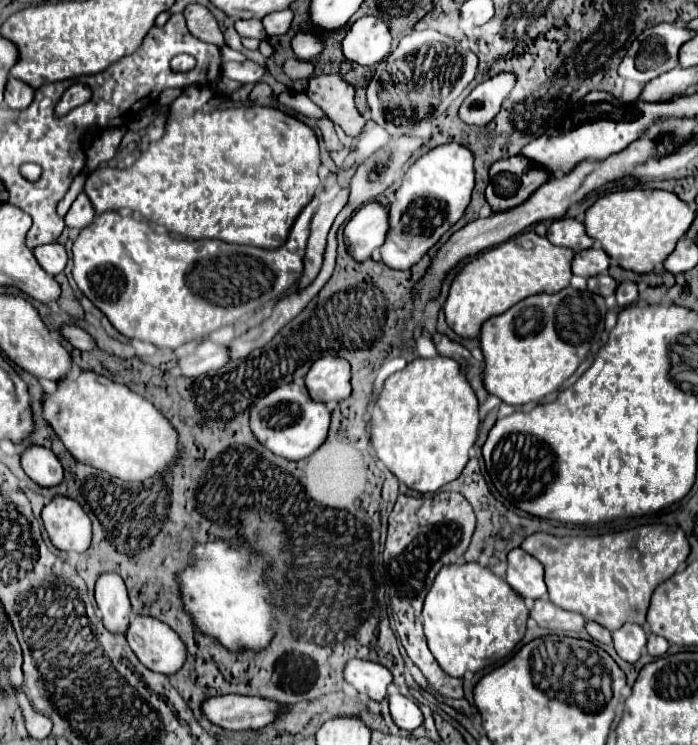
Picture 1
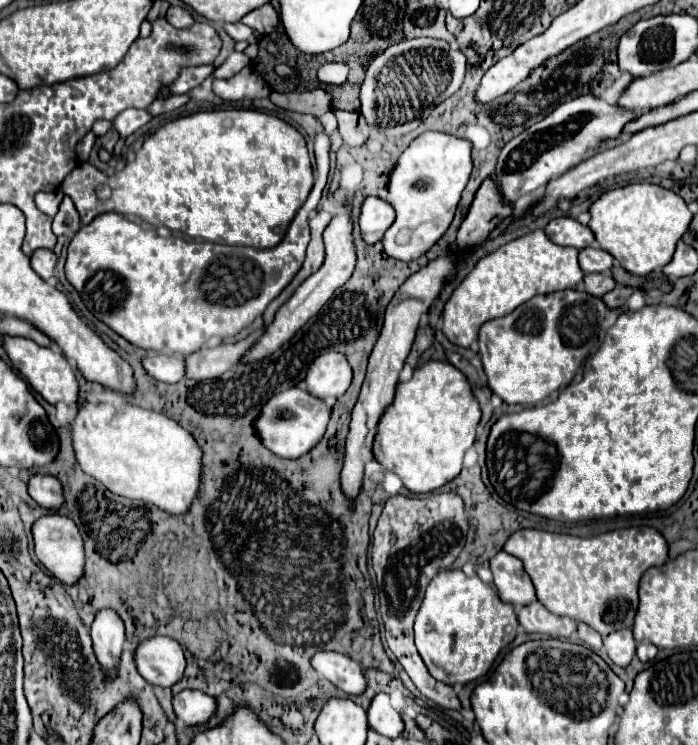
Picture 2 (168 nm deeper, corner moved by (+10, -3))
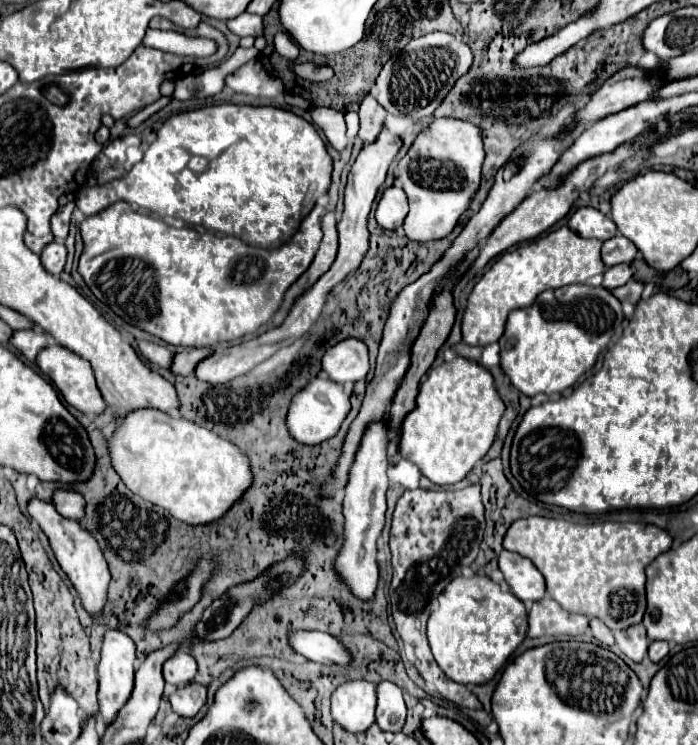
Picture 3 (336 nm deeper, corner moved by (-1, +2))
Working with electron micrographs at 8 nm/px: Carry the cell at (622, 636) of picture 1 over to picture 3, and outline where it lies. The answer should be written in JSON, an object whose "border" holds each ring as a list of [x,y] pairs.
{"border":[[[631,625],[627,629],[615,631],[615,641],[619,649],[631,659],[631,661],[641,661],[647,655],[649,649],[649,639],[645,635],[643,625]]]}

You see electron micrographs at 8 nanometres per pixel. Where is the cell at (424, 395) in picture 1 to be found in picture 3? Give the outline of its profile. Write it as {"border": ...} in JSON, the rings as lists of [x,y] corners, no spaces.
{"border":[[[455,357],[449,363],[431,367],[421,381],[417,405],[401,427],[399,453],[403,459],[415,463],[435,485],[459,483],[493,445],[503,413],[505,403],[497,393],[489,369],[477,361]]]}

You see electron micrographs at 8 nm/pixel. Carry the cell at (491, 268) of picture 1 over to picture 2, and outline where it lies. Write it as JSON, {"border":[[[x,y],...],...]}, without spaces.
{"border":[[[534,230],[478,260],[474,270],[460,282],[444,304],[442,332],[452,344],[468,348],[476,340],[478,328],[484,322],[510,314],[536,294],[574,288],[582,278],[584,274],[578,266],[578,250],[556,246],[546,238],[544,230]]]}

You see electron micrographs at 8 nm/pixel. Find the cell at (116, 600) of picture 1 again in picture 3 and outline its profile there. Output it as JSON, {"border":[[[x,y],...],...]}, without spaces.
{"border":[[[109,631],[103,639],[101,647],[101,661],[99,661],[99,717],[107,725],[111,725],[127,703],[127,697],[131,697],[133,691],[133,673],[135,673],[135,645],[133,641],[119,631]]]}

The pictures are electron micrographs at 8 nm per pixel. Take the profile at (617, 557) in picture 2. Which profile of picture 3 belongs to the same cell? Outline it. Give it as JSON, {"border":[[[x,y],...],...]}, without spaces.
{"border":[[[539,515],[513,521],[503,539],[503,549],[533,561],[547,581],[547,593],[563,609],[599,617],[611,631],[641,623],[647,605],[645,567],[669,547],[669,533],[647,523],[579,525]]]}

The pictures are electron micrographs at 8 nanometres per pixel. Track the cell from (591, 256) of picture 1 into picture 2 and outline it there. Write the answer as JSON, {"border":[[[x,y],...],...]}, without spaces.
{"border":[[[582,248],[580,250],[580,268],[584,274],[596,274],[596,272],[606,272],[612,266],[612,256],[600,248]]]}

